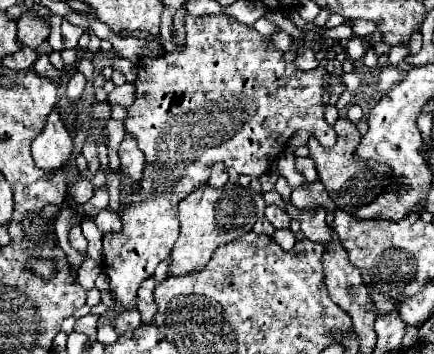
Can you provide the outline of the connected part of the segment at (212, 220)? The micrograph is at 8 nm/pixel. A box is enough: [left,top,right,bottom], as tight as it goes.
[169,183,265,275]

